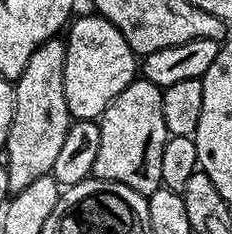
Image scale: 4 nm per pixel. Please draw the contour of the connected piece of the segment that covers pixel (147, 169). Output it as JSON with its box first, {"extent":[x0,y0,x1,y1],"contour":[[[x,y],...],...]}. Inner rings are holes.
{"extent":[92,79,168,194],"contour":[[[143,79],[131,81],[106,107],[98,119],[102,143],[98,146],[98,159],[94,159],[92,177],[98,181],[122,183],[134,191],[150,194],[162,188],[162,147],[168,142],[166,119],[162,119],[162,90],[160,86]]]}

